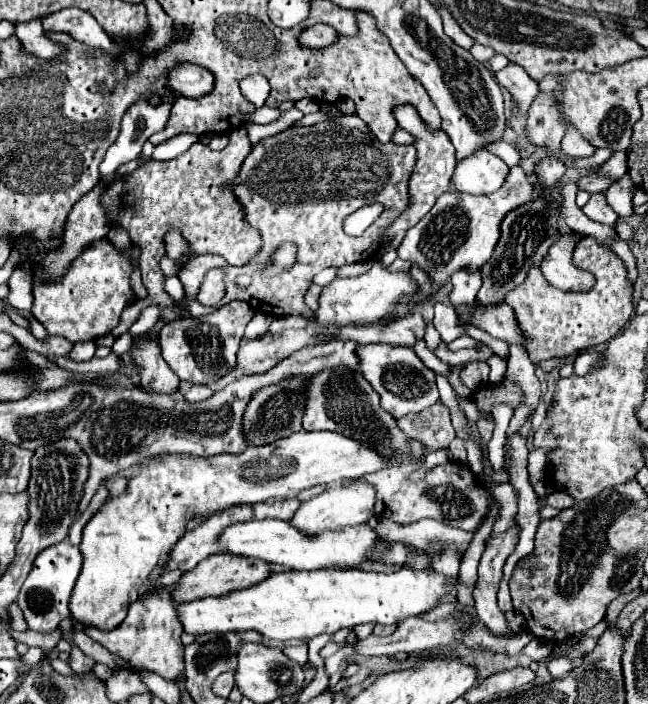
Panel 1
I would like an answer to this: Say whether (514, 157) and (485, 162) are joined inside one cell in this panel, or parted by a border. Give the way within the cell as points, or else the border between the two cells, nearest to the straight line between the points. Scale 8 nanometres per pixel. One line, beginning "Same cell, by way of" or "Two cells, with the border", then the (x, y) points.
Two cells, with the border (486, 150), (493, 153), (493, 155), (497, 155), (497, 157), (500, 157), (502, 161), (504, 161), (504, 163), (506, 163), (506, 165), (510, 169)

